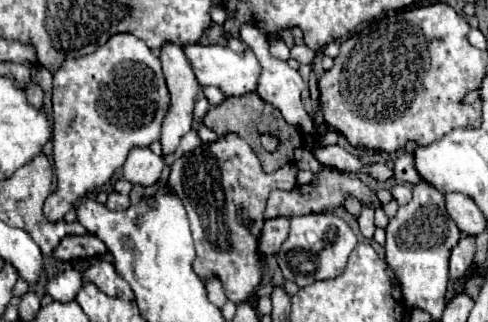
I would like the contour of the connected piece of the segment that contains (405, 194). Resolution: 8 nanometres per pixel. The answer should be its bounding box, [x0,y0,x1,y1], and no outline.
[392,184,412,206]

